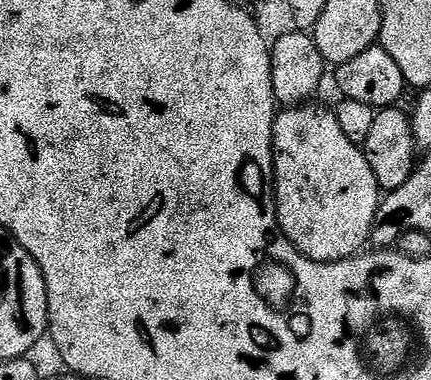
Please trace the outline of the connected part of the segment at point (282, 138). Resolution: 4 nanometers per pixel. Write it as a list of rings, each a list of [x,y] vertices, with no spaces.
[[[306,104],[285,108],[273,122],[273,197],[277,204],[277,229],[303,256],[316,262],[338,262],[362,253],[370,241],[383,191],[367,164],[362,147],[351,144],[332,109]]]

